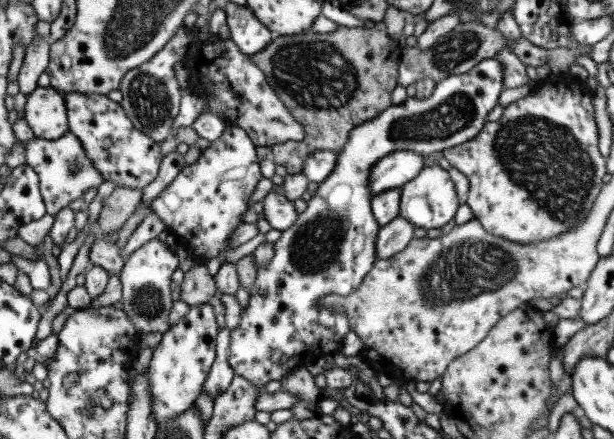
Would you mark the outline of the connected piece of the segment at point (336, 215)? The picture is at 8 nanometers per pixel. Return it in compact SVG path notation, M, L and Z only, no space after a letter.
M493 57L483 59L471 70L437 82L425 99L407 97L348 132L347 142L336 152L335 168L318 183L306 202L305 210L297 215L295 222L282 230L279 238L272 243L273 256L266 267L256 270L252 287L248 290L247 305L240 309L238 325L229 331L227 363L233 374L255 387L263 388L267 382L279 381L293 369L301 369L311 361L340 351L343 335L349 332L347 317L345 313L333 313L323 308L318 299L325 294L343 296L353 292L375 262L375 241L380 226L370 211L370 168L391 151L410 150L428 155L461 147L480 132L485 116L497 104L502 88L501 63Z

